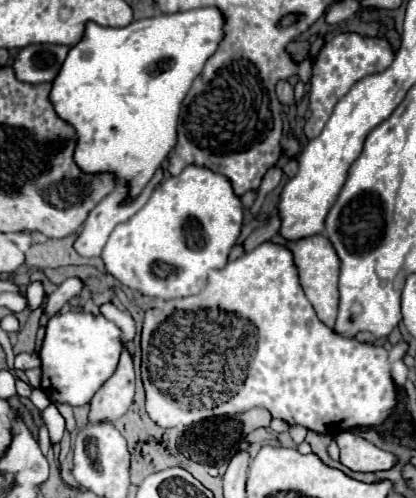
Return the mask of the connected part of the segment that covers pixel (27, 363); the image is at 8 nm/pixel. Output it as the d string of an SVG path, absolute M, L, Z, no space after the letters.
M20 353L16 355L16 369L30 369L30 367L40 367L40 359L36 357L36 353Z

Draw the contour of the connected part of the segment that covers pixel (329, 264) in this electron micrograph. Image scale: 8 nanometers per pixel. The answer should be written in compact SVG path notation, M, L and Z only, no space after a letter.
M276 235L272 239L272 243L286 245L288 251L294 255L294 265L298 269L300 285L302 285L308 301L312 303L318 319L324 325L334 327L336 309L338 309L338 271L340 271L340 261L338 261L338 255L336 255L334 247L330 245L330 241L324 235L312 235L312 237L300 239L298 243L290 243L290 241L284 241L280 235Z

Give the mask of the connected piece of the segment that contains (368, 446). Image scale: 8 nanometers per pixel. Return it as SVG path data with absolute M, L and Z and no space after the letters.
M352 431L336 433L334 441L340 447L340 463L346 465L350 471L376 473L388 471L398 463L398 457L394 453L378 449L376 445L354 435Z

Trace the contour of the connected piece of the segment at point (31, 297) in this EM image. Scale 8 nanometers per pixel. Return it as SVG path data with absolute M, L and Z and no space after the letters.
M32 281L26 289L26 297L28 297L28 305L30 305L30 311L42 307L42 299L44 299L44 287L42 287L42 281Z

